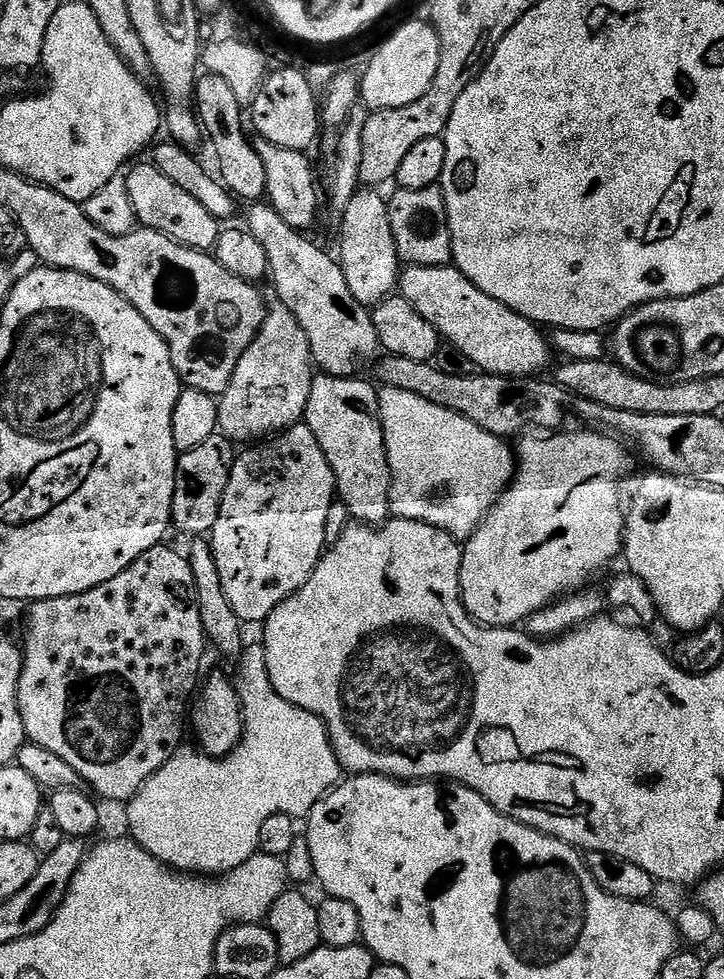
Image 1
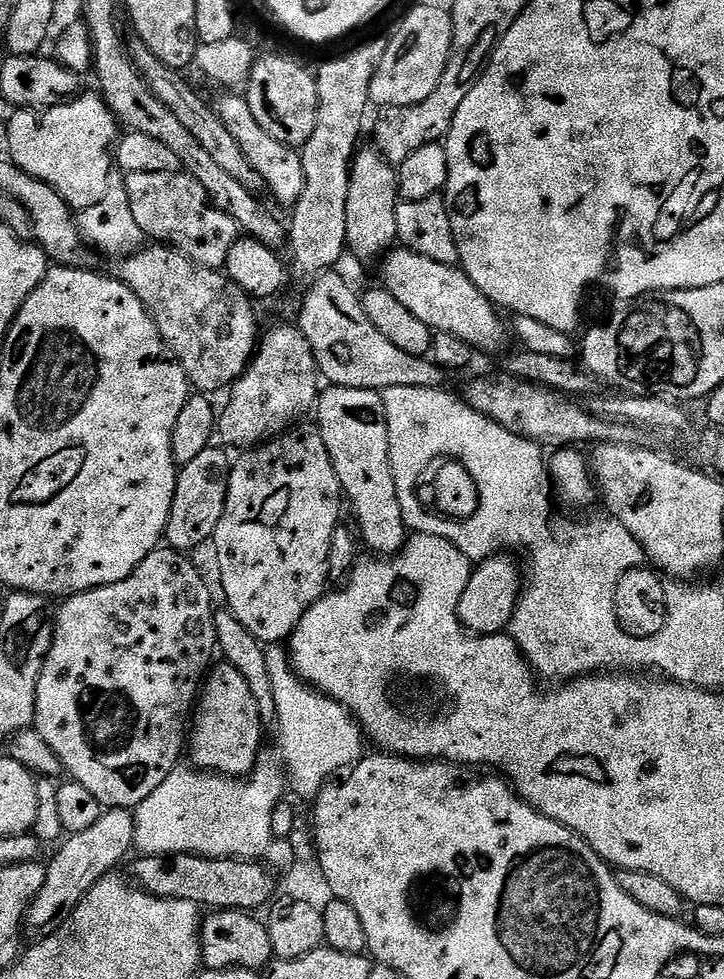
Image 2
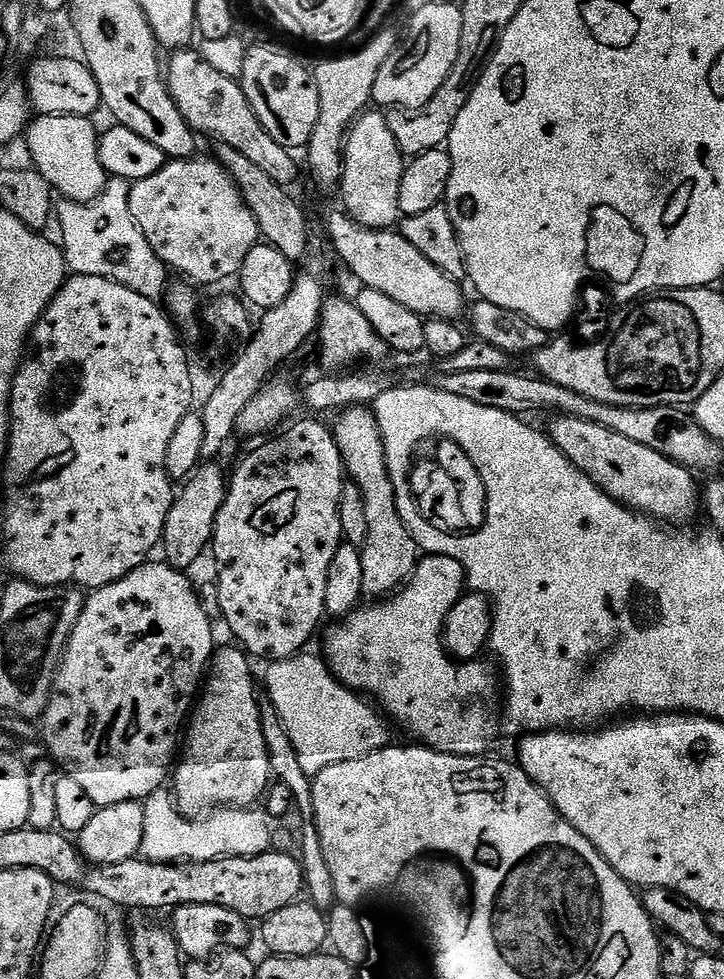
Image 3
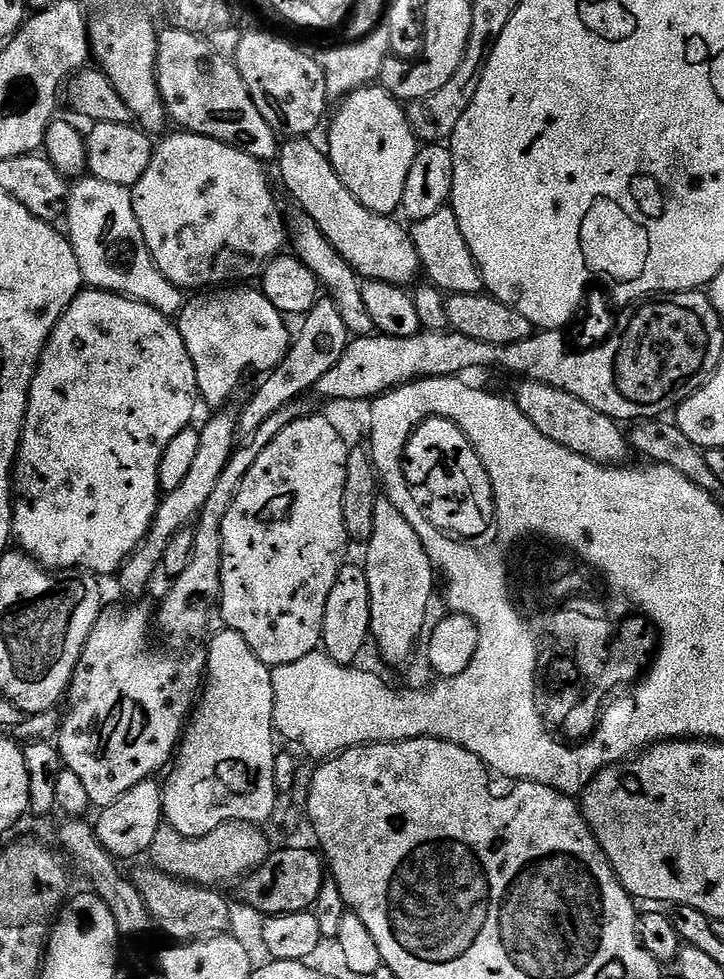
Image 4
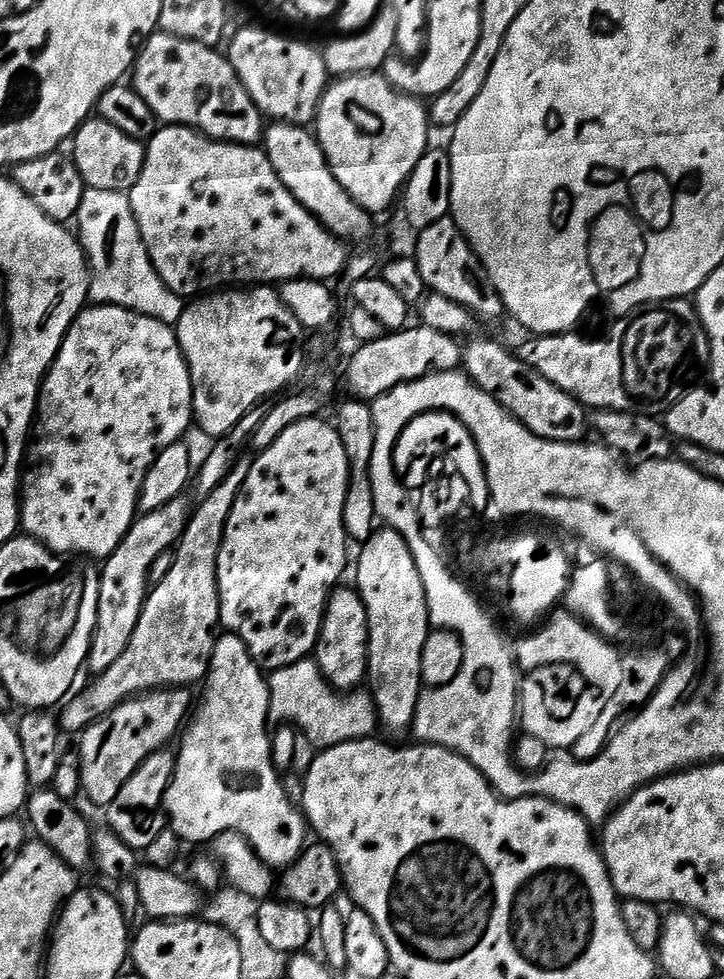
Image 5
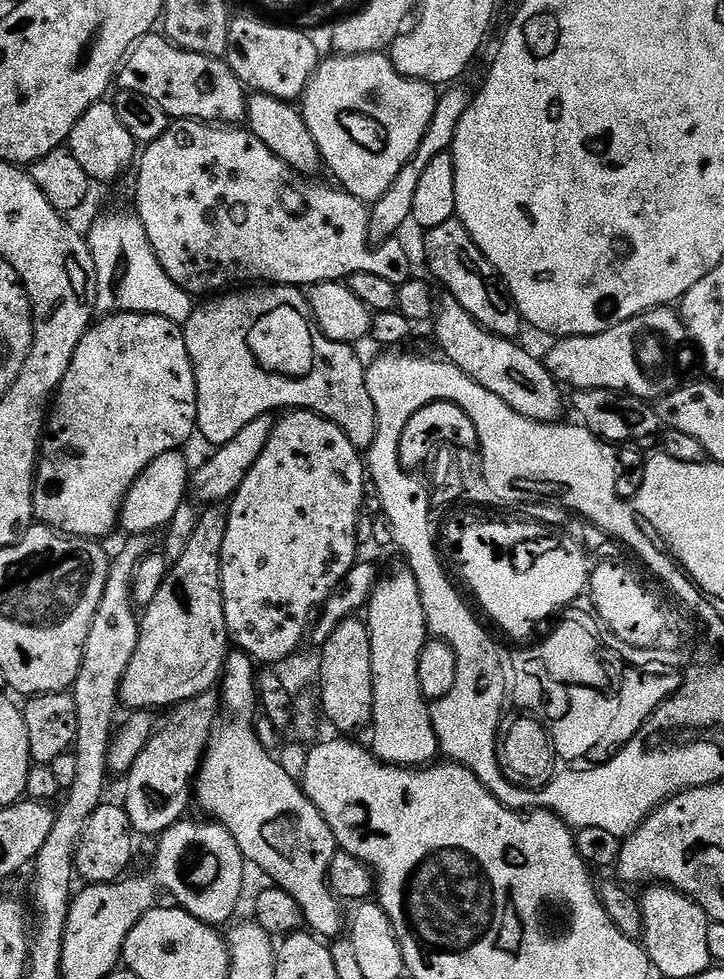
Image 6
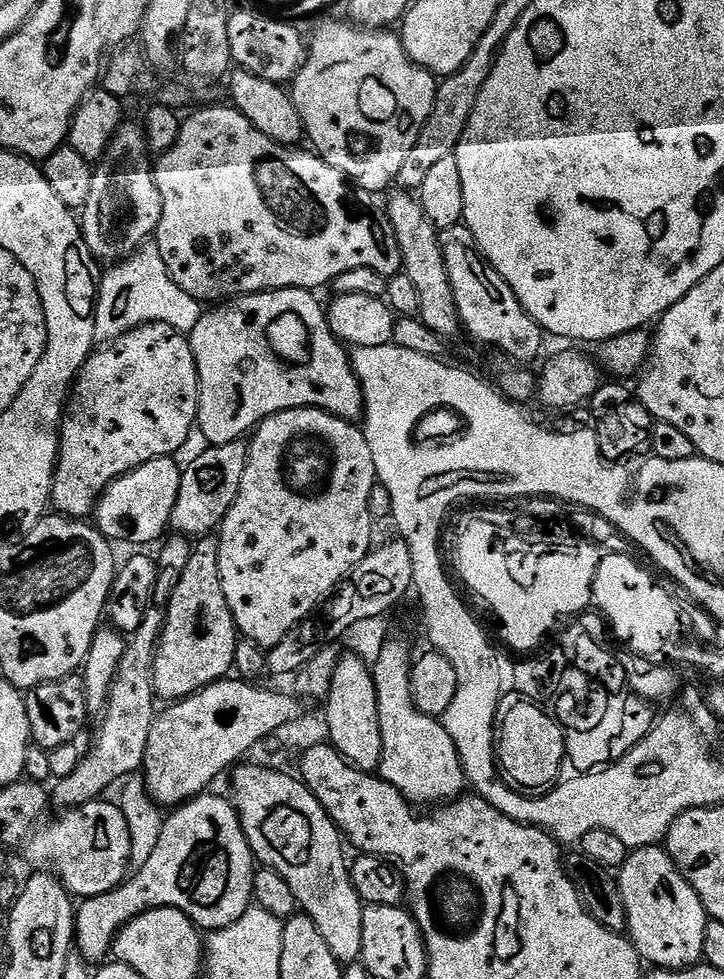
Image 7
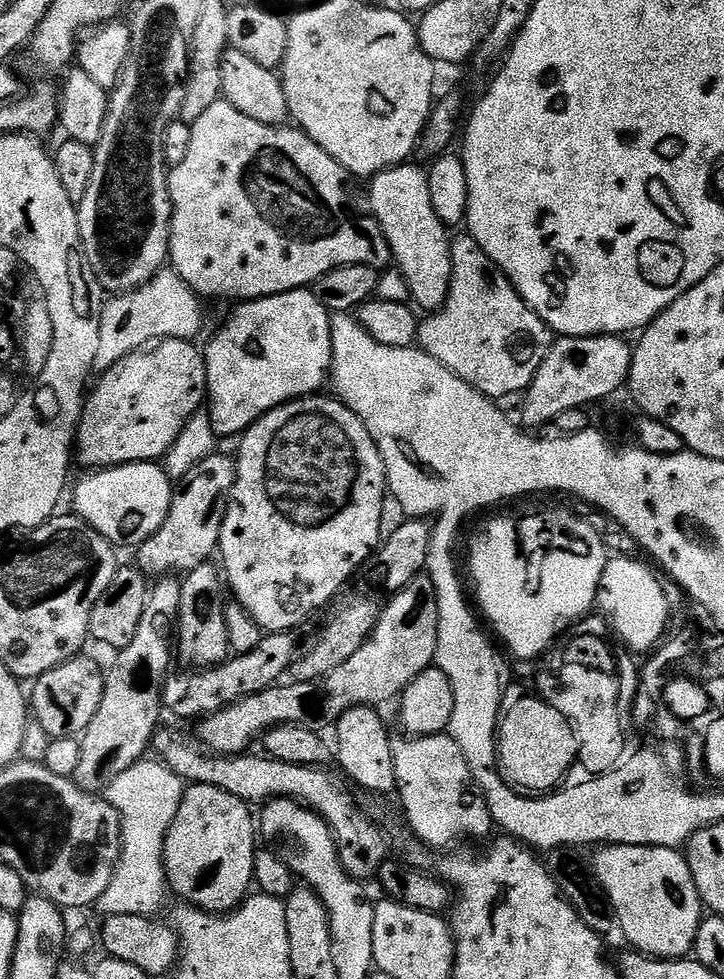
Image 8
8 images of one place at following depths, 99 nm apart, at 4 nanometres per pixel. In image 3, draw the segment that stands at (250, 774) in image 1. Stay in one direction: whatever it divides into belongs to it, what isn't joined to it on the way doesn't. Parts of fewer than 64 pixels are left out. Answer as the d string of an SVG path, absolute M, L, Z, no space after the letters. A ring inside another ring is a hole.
M297 654L287 656L285 660L271 661L267 665L266 696L276 707L278 718L297 751L302 770L312 778L326 766L350 762L379 748L387 748L390 740L389 721L361 693L353 692L336 679L331 667L321 657L320 661L318 657L308 655ZM167 791L153 792L143 801L146 819L142 829L140 856L163 864L194 860L221 860L223 856L257 856L270 848L270 817L259 807L224 806L199 818L178 814Z

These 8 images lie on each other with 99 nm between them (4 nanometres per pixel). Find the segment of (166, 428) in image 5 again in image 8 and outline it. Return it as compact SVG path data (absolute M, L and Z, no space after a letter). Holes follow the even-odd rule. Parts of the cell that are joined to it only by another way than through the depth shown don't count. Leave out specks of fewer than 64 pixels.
M162 340L147 350L131 352L129 356L106 369L97 384L95 381L91 385L84 402L84 413L80 416L80 427L76 430L74 445L79 463L81 460L88 470L117 468L119 464L156 462L167 457L188 421L205 407L208 383L203 351L184 340Z

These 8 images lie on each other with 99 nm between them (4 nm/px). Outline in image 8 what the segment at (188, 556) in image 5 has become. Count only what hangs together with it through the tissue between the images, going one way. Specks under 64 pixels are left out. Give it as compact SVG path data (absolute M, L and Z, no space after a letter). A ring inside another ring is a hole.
M213 563L200 564L185 575L181 581L182 602L178 617L178 648L177 659L186 665L183 667L198 670L221 664L230 652L229 636L226 634L225 601L222 602L224 584L219 567Z

